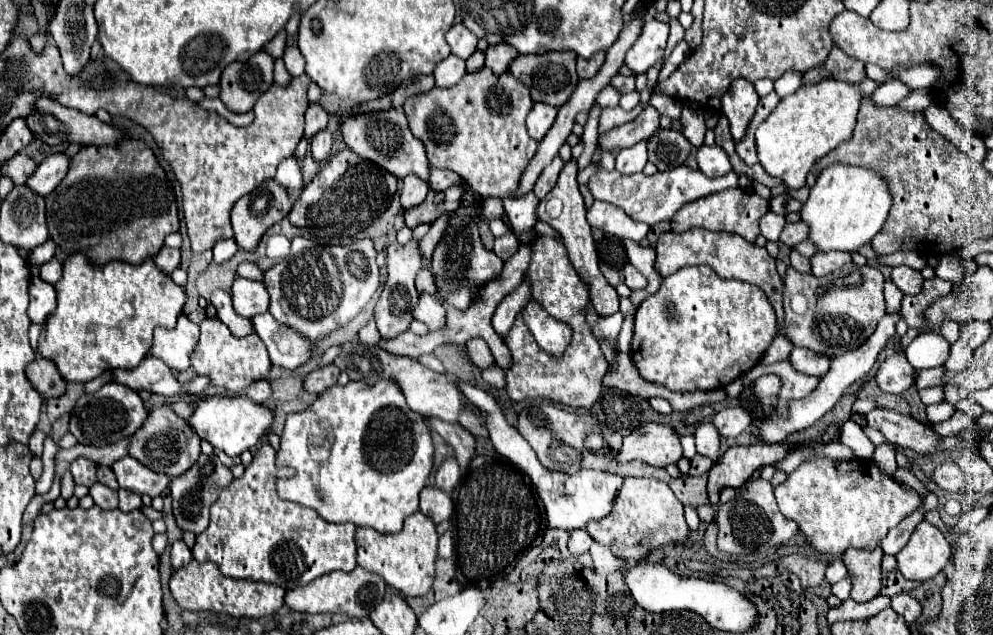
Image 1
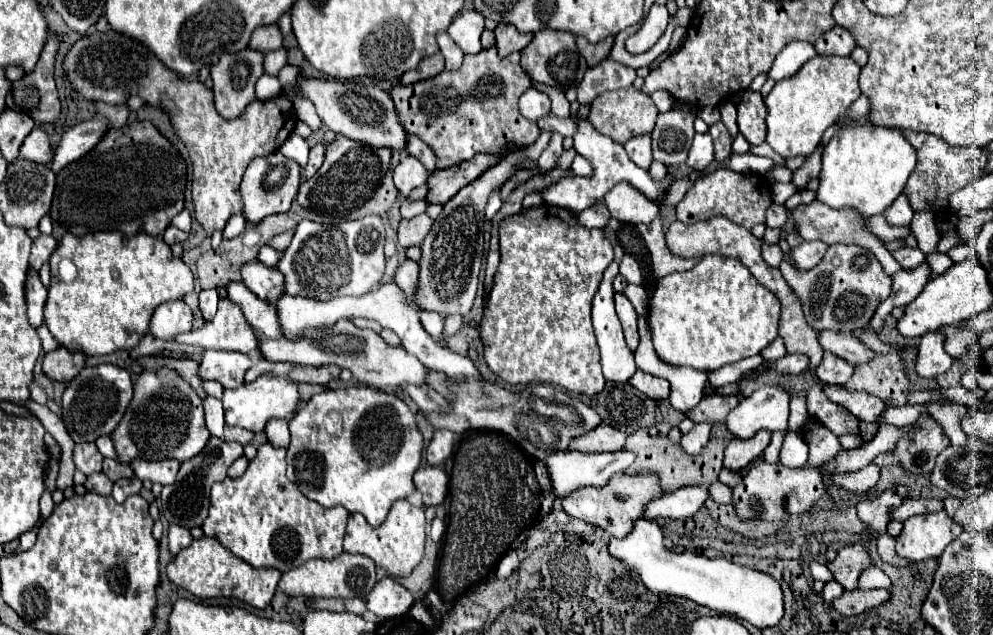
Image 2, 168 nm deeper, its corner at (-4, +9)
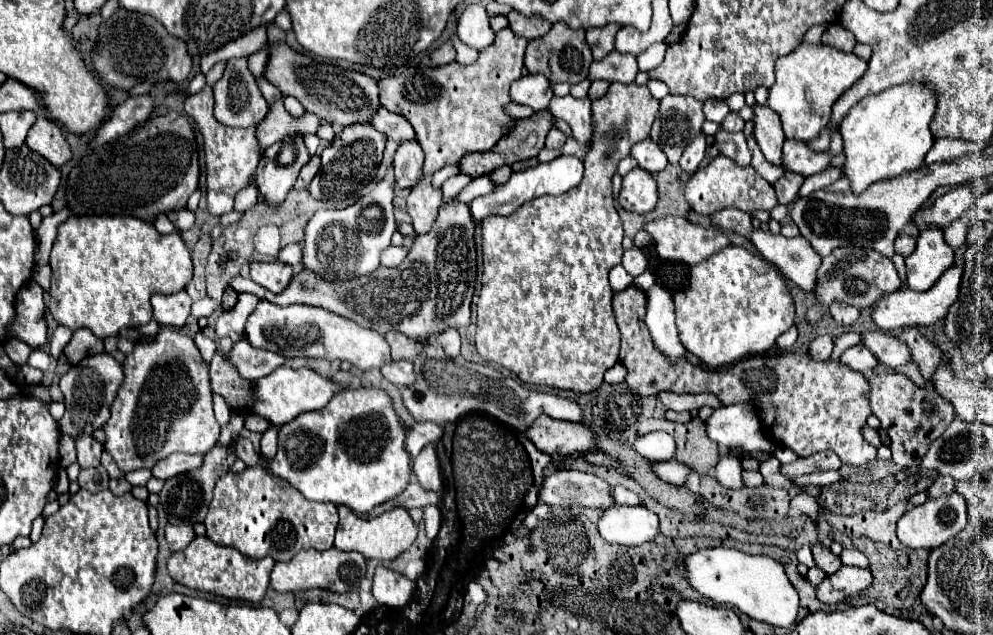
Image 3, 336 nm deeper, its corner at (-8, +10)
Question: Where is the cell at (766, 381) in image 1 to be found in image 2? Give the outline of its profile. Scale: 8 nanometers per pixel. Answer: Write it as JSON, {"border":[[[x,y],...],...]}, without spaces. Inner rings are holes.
{"border":[[[787,354],[779,360],[773,362],[773,368],[775,372],[781,372],[781,374],[801,374],[805,368],[807,368],[809,360],[807,356],[797,356],[797,354]]]}

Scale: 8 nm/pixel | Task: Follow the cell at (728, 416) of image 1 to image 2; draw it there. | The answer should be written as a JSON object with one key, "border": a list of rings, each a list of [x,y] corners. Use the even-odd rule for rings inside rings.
{"border":[[[705,396],[693,410],[693,422],[725,422],[725,416],[739,404],[737,396]]]}

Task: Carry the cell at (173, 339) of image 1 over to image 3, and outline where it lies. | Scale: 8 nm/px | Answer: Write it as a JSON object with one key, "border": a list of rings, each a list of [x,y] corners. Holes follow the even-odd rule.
{"border":[[[179,291],[179,293],[153,293],[151,295],[151,305],[153,305],[153,317],[159,325],[165,327],[175,327],[181,329],[185,325],[185,319],[189,317],[191,311],[191,297],[187,295],[187,291]]]}

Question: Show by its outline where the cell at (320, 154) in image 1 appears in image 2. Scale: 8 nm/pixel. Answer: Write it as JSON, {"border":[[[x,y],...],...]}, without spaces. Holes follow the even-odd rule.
{"border":[[[319,142],[319,144],[315,144],[315,146],[311,148],[309,164],[307,164],[307,168],[305,168],[305,176],[313,176],[313,174],[321,168],[321,164],[323,164],[323,156],[325,156],[325,144]]]}

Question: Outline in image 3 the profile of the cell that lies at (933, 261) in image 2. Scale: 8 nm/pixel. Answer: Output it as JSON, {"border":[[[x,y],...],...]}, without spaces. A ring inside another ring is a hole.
{"border":[[[969,209],[969,211],[965,211],[965,215],[961,215],[953,225],[949,225],[949,227],[943,229],[945,239],[947,239],[947,243],[949,243],[953,249],[959,249],[959,247],[965,243],[965,239],[967,239],[967,225],[969,225],[971,221],[973,221],[973,211]]]}

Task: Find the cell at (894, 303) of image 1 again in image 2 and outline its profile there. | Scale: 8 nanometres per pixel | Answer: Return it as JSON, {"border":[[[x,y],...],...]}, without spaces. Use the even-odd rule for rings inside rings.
{"border":[[[811,202],[811,204],[801,204],[793,210],[793,222],[795,222],[795,232],[799,232],[799,236],[803,240],[823,240],[825,244],[837,244],[837,242],[845,242],[845,244],[861,244],[865,248],[869,248],[877,260],[881,262],[883,270],[887,276],[893,276],[895,272],[901,270],[901,266],[895,262],[895,258],[891,256],[891,252],[887,252],[887,248],[875,238],[871,236],[869,232],[863,230],[863,222],[865,218],[861,216],[853,216],[853,212],[849,212],[847,208],[841,208],[841,210],[833,210],[821,202]]]}

